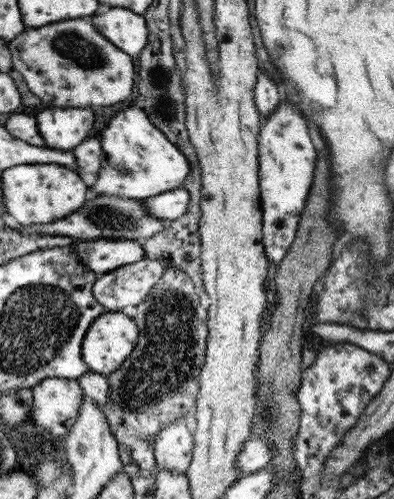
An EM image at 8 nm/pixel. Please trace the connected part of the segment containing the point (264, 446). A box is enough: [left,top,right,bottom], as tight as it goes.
[235,436,275,476]

